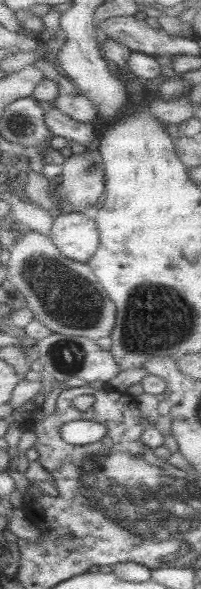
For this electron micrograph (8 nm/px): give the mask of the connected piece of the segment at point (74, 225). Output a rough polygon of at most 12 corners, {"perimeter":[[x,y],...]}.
{"perimeter":[[81,212],[52,219],[48,239],[61,256],[86,263],[95,223]]}

